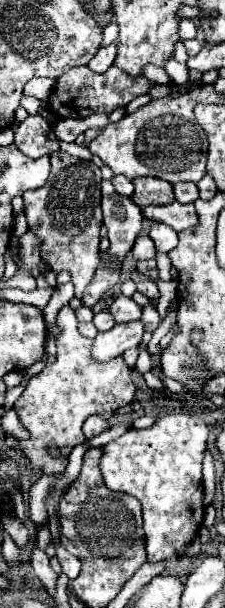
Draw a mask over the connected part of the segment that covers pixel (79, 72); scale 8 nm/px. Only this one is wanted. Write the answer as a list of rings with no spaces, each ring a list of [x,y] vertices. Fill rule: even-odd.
[[[78,66],[62,75],[54,91],[48,99],[48,111],[60,119],[86,119],[94,113],[106,113],[110,115],[118,107],[126,107],[132,99],[138,95],[148,93],[156,83],[148,81],[146,77],[130,77],[122,73],[118,67],[108,69],[106,73],[94,73],[87,66]]]

